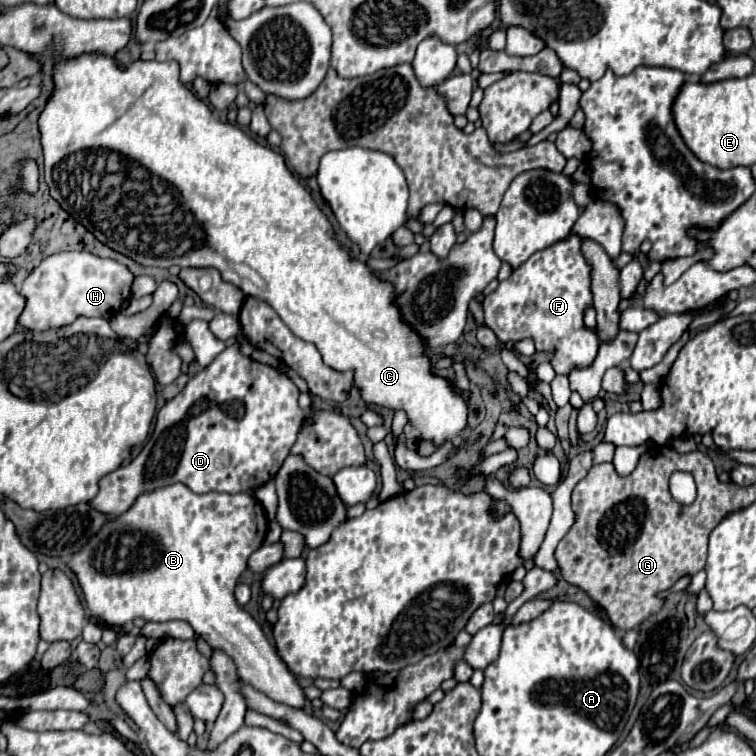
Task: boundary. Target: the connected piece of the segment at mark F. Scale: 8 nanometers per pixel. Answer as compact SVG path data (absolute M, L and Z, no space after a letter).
M570 237L568 241L558 241L552 247L546 247L542 251L536 251L524 265L512 271L512 275L504 281L500 281L498 289L486 295L484 299L484 323L494 329L496 337L506 341L522 341L526 337L534 339L536 351L554 351L552 365L556 373L568 375L574 367L586 367L594 361L598 353L598 337L594 331L588 331L584 327L584 309L592 305L592 293L590 293L590 265L580 253L580 239Z

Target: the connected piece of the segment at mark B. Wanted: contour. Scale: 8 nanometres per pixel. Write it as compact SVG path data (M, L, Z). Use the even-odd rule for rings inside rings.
M176 483L176 485L170 485L170 487L164 487L164 489L156 489L152 493L146 493L146 495L140 495L138 501L126 511L122 513L120 517L116 519L108 519L108 523L100 529L98 535L94 535L88 545L82 547L82 551L78 551L76 555L72 555L70 559L70 569L78 575L78 583L82 587L82 593L84 593L84 601L88 605L88 609L92 611L94 617L102 619L106 625L112 625L112 627L122 627L124 623L132 621L132 619L146 619L146 621L172 621L172 619L182 619L182 621L188 621L194 631L198 635L204 637L204 641L208 641L210 647L214 649L222 649L226 651L234 663L236 663L236 669L238 669L238 675L242 681L246 681L248 685L254 685L254 689L258 689L260 693L266 693L266 697L270 697L272 701L278 701L282 705L288 705L288 707L294 707L294 709L304 709L306 705L306 693L304 689L300 687L298 679L290 673L290 669L286 667L286 663L276 655L274 647L268 643L266 635L262 633L260 625L252 619L250 613L246 613L244 609L240 609L240 605L236 603L234 599L234 587L238 583L238 577L240 573L248 567L248 557L264 543L264 537L266 537L266 531L268 531L268 519L266 519L266 513L262 509L262 505L258 501L254 501L248 493L238 493L238 495L230 495L230 493L206 493L206 495L196 495L192 493L186 485L182 483Z

